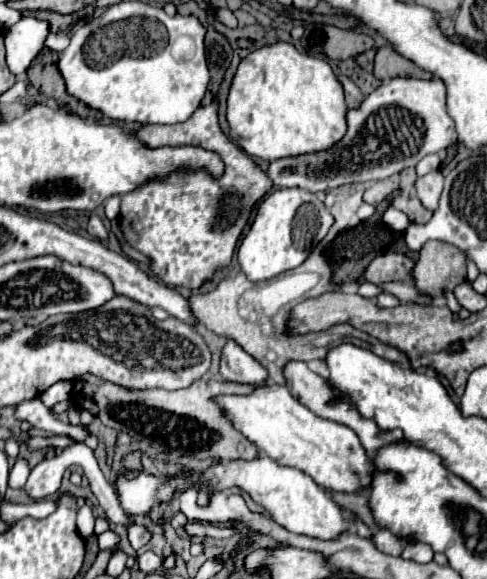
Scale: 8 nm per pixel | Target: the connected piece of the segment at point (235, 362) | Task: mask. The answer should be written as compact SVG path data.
M228 340L222 352L220 376L228 382L262 384L262 380L268 378L268 372L266 368L262 368L262 364L258 364L258 360L246 354L234 340Z

